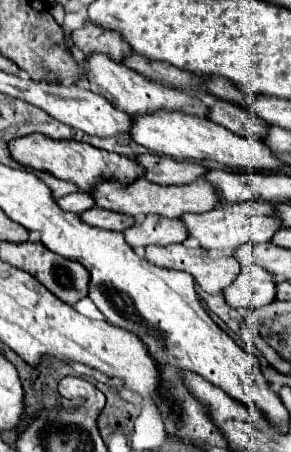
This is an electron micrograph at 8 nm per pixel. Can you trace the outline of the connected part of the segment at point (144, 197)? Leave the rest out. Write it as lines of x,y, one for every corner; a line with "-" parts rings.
137,179
131,185
119,185
119,183
99,183
95,187
95,195
97,197
97,207
109,209
109,211
117,211
117,213
125,213
125,215
133,215
133,217
143,217
149,213
161,215
161,217
181,217
185,213
205,213
215,209
215,205
219,203
219,195
215,193
215,187
205,181
205,179
197,179
189,185
157,185
151,183
147,179

